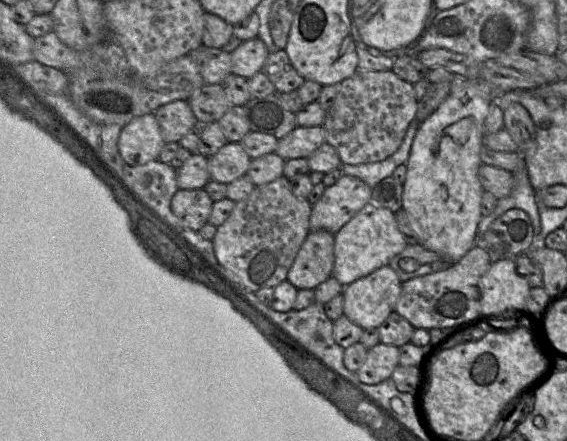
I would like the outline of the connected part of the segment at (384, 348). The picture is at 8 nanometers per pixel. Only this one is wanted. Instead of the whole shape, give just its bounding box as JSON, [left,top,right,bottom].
[356,343,399,385]

